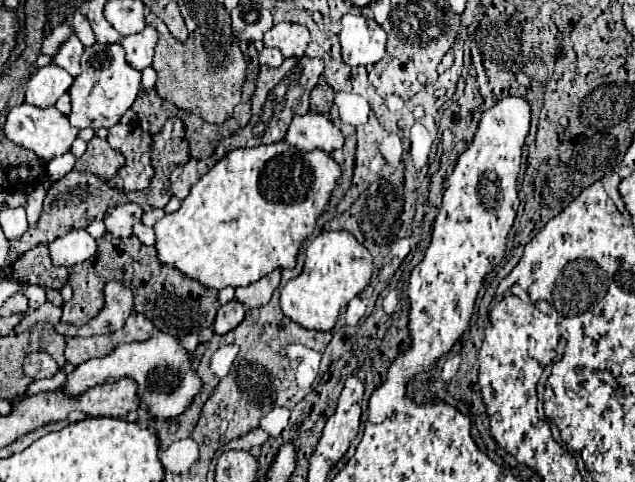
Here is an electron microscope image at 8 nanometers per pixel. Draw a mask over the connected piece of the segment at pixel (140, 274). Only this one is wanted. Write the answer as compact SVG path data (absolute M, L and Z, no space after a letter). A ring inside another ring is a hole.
M105 233L101 239L97 239L97 255L87 259L85 263L73 265L69 271L69 285L73 287L73 297L63 305L63 321L71 325L85 325L91 321L103 307L103 285L107 281L121 281L135 293L135 311L145 315L159 331L171 333L171 335L189 335L199 333L201 329L207 329L213 325L219 299L217 289L207 289L199 281L193 281L185 277L179 269L165 265L157 257L157 249L143 245L137 241L137 237L129 239L117 239L111 233Z

